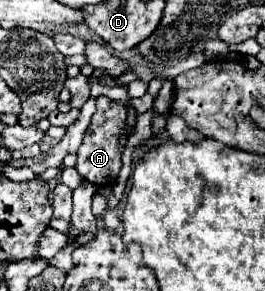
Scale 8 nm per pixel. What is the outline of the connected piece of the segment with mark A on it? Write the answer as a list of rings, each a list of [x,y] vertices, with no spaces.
[[[106,96],[98,98],[96,104],[96,114],[92,116],[92,122],[88,126],[88,130],[84,132],[84,140],[82,146],[78,148],[78,164],[76,170],[82,174],[82,178],[86,178],[88,182],[96,184],[96,186],[114,186],[118,174],[120,174],[120,166],[122,166],[122,150],[120,150],[120,136],[128,126],[128,108],[122,102],[114,102]]]

